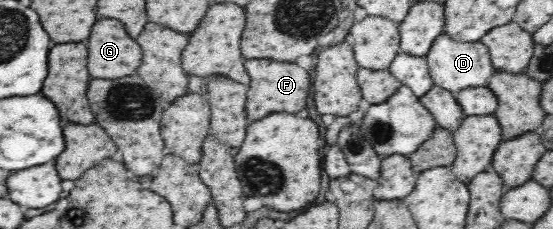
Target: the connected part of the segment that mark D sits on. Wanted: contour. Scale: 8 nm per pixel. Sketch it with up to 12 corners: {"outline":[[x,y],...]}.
{"outline":[[449,34],[425,54],[433,84],[451,91],[488,86],[487,46]]}

